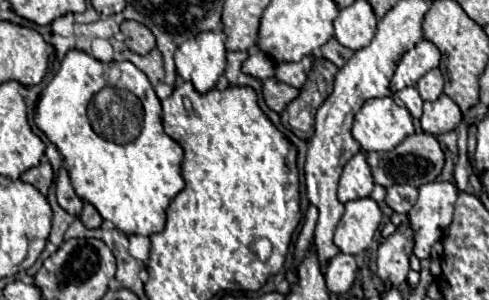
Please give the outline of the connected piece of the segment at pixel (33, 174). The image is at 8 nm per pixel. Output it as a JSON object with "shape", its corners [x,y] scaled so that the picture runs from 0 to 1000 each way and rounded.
{"shape":[[[94,520],[86,527],[86,540],[82,540],[78,553],[53,567],[53,573],[41,587],[45,607],[57,607],[57,613],[74,620],[90,653],[98,647],[98,627],[102,627],[102,613],[106,613],[106,593],[110,593],[110,573],[106,573],[106,553],[102,553],[102,540],[94,533]]]}

